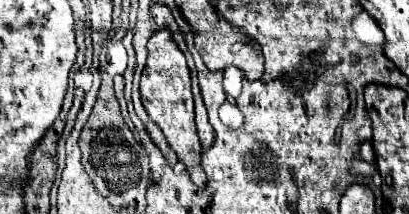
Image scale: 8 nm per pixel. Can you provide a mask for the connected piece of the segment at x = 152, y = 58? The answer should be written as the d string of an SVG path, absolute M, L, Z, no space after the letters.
M157 29L149 39L149 55L147 65L141 75L141 101L147 109L151 121L163 131L169 147L177 153L179 161L185 163L191 181L197 187L205 187L207 177L201 169L201 143L195 129L195 115L193 115L193 95L191 95L191 77L185 63L183 53L177 49L175 41L171 39L169 29Z

